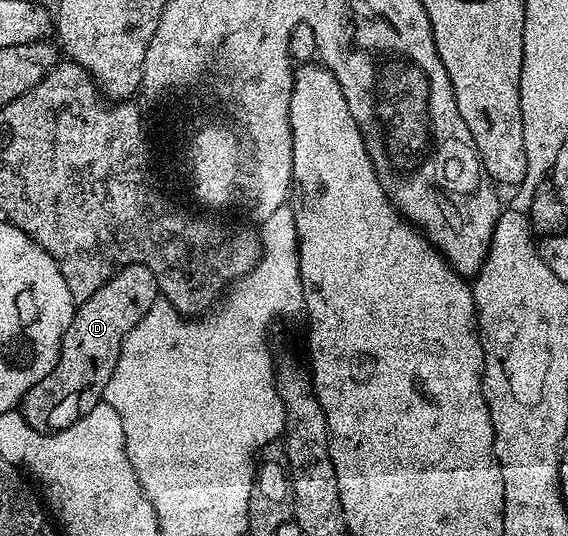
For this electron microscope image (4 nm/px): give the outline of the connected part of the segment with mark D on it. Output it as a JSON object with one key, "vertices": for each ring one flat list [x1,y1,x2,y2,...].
{"vertices":[[127,264,101,288,94,290,90,298,79,301,74,318,62,338,60,357,54,370,33,386,18,405,24,421,45,434,60,432,94,410,94,406,103,401,106,382,110,382,110,374,114,374,126,334,135,324,142,322,142,314,150,310,157,298,154,274,141,264]]}

